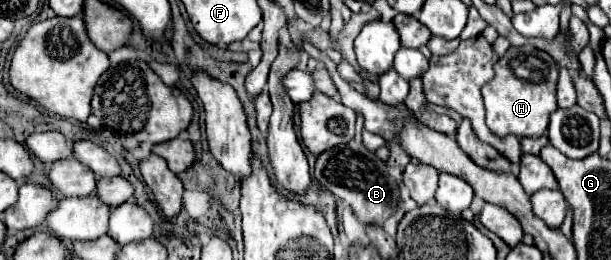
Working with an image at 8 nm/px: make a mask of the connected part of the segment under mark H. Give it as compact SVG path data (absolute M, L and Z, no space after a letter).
M509 53L501 57L495 65L495 77L483 87L485 111L487 111L487 127L499 135L517 135L517 137L541 137L549 125L549 115L557 109L557 79L559 71L557 65L551 63L551 71L539 81L531 83L527 79L519 79L513 69L509 67Z

